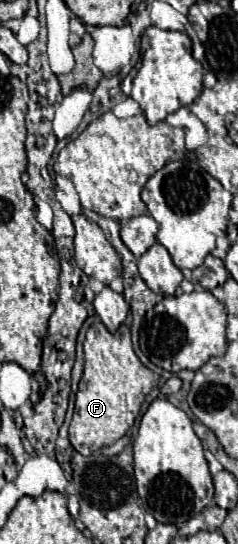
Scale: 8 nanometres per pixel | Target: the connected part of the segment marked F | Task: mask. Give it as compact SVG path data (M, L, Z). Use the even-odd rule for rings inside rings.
M94 321L92 327L86 333L86 341L84 341L84 375L76 393L76 405L74 405L74 417L70 423L70 443L76 451L80 451L82 455L90 455L96 449L102 449L106 445L112 445L114 441L118 441L120 437L124 437L130 427L134 425L140 407L146 399L146 395L158 387L160 377L150 371L148 367L144 367L140 363L140 359L136 357L134 349L132 349L132 340L130 329L126 325L122 325L116 333L110 333L102 321Z

